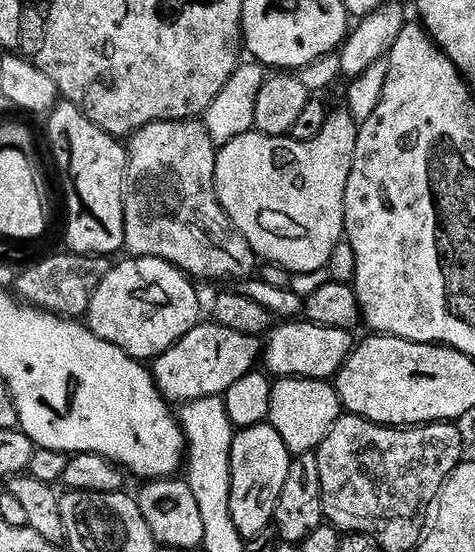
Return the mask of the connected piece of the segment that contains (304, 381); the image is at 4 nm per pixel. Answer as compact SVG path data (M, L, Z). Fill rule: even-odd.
M279 378L274 382L269 425L280 432L280 440L284 440L291 455L317 451L343 413L337 389L329 381L321 378Z

